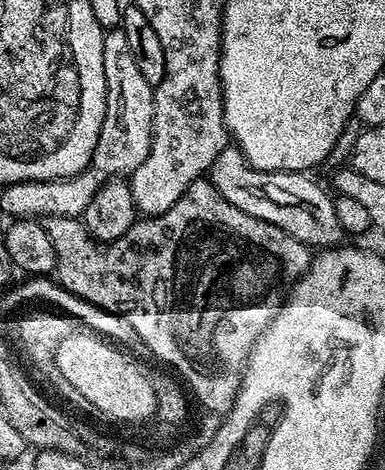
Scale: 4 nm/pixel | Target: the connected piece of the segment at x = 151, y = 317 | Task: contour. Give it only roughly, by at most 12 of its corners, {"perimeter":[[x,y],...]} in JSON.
{"perimeter":[[193,181],[113,243],[42,224],[55,281],[120,315],[208,413],[308,244]]}

